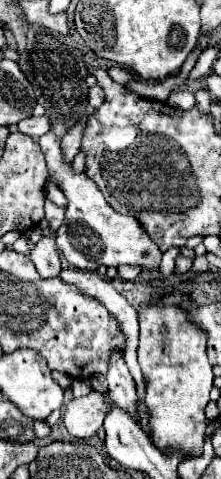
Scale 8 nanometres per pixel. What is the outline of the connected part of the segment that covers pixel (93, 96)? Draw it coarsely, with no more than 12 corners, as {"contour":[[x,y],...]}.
{"contour":[[96,84],[88,90],[88,104],[96,110],[104,102],[104,90]]}

